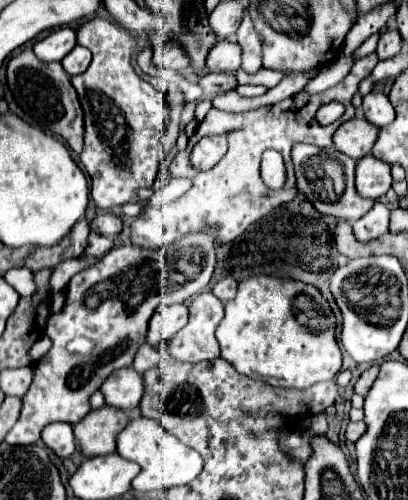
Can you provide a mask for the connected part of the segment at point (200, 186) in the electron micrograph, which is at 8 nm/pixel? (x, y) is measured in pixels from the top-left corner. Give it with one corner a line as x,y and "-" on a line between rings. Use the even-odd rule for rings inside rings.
370,53
362,59
358,59
354,63
352,71
348,73
348,77
342,83
338,83
336,87
332,87
324,93
316,93
316,95
298,93
298,95
292,95
292,97
288,97
288,99
284,99
276,105
266,105
266,107
258,107
258,109
252,109
252,111
244,111
244,113
224,113
224,111
212,107
206,115
206,121
198,123
194,135
188,139
188,147
184,151
178,151
176,157
172,159
170,167
168,167
170,177
186,177
186,179
192,181
192,187
180,199
176,199
172,205
168,205
164,209
146,209
146,211
142,211
130,227
132,245
144,247
144,249
160,249
160,247
172,245
174,241
182,239
188,233
202,231
204,227
214,225
216,227
214,239
216,239
216,245
220,247
220,245
226,245
226,243
234,241
252,223
266,217
272,209
292,201
298,193
296,191
296,177
294,177
294,169
292,169
292,159
290,159
292,143
304,141
304,143
314,143
314,145
320,145
320,147
330,147
334,131
344,121
348,121
356,115
356,107
352,105
352,97
358,91
360,81
366,79
372,73
376,63
378,63
376,53
-
328,101
344,103
346,113
338,121
334,121
332,125
322,127
322,125
316,123
314,115
316,115
318,107
328,103
-
204,135
226,135
228,137
228,153
214,169
196,171
196,169
192,169
188,157
190,157
192,147
-
266,149
276,149
284,157
286,183
278,191
266,187
262,177
260,177
260,159
262,159
262,153

